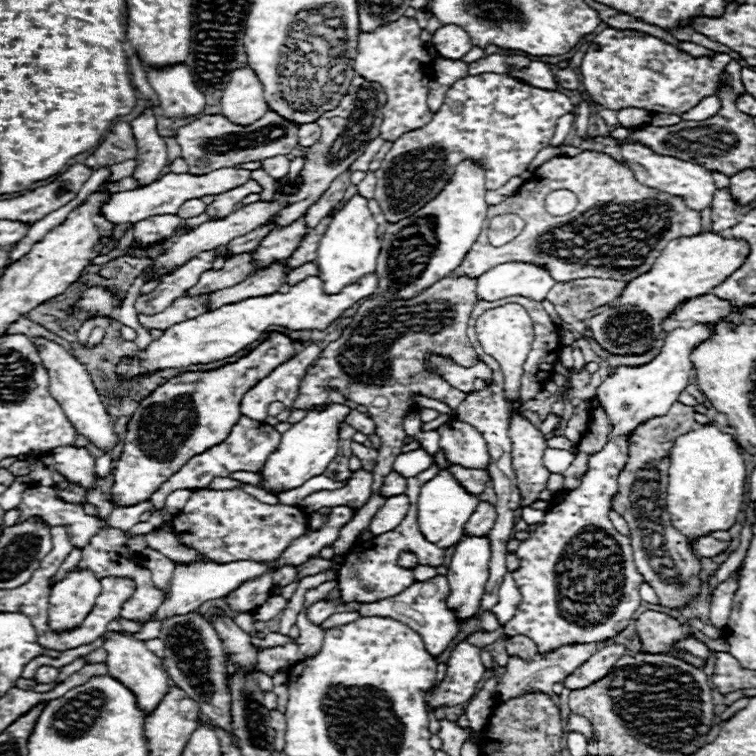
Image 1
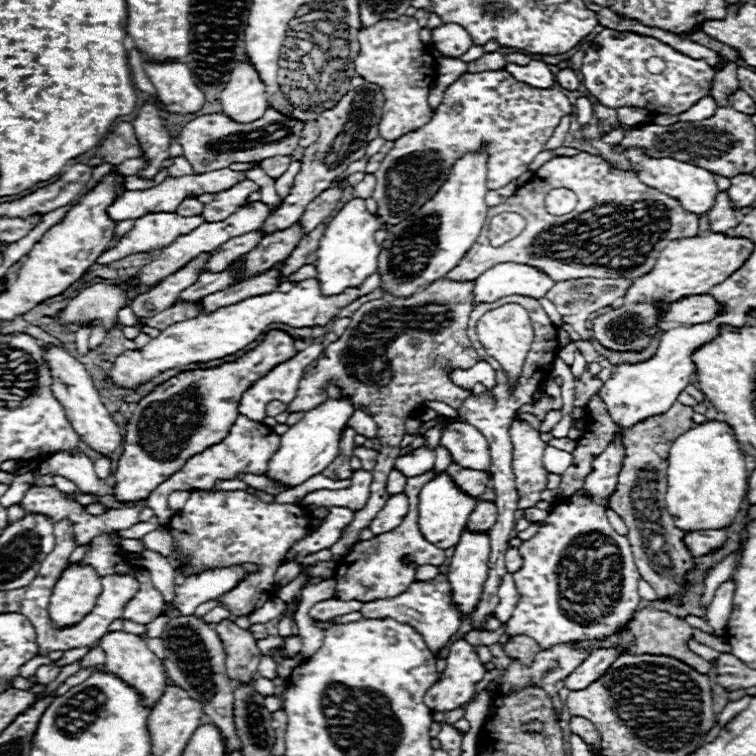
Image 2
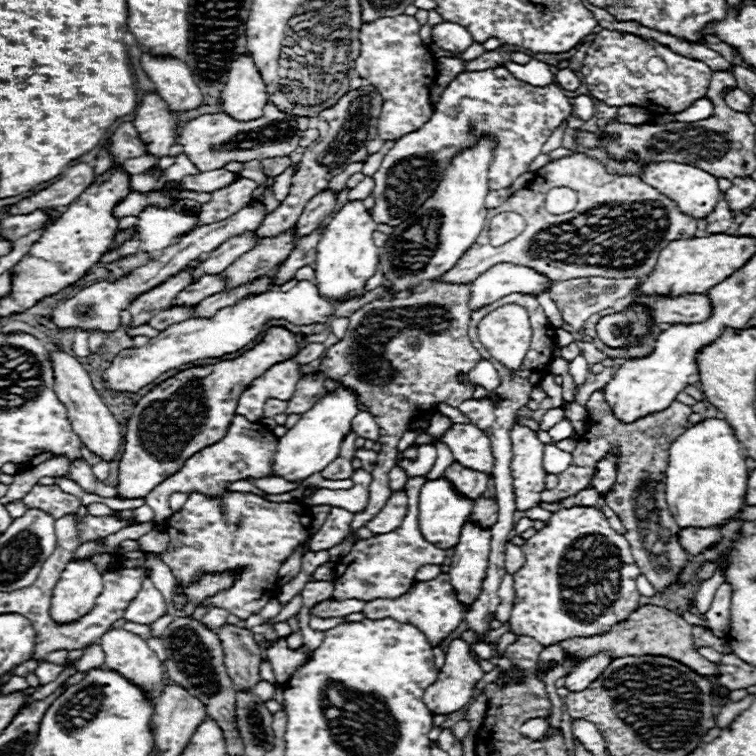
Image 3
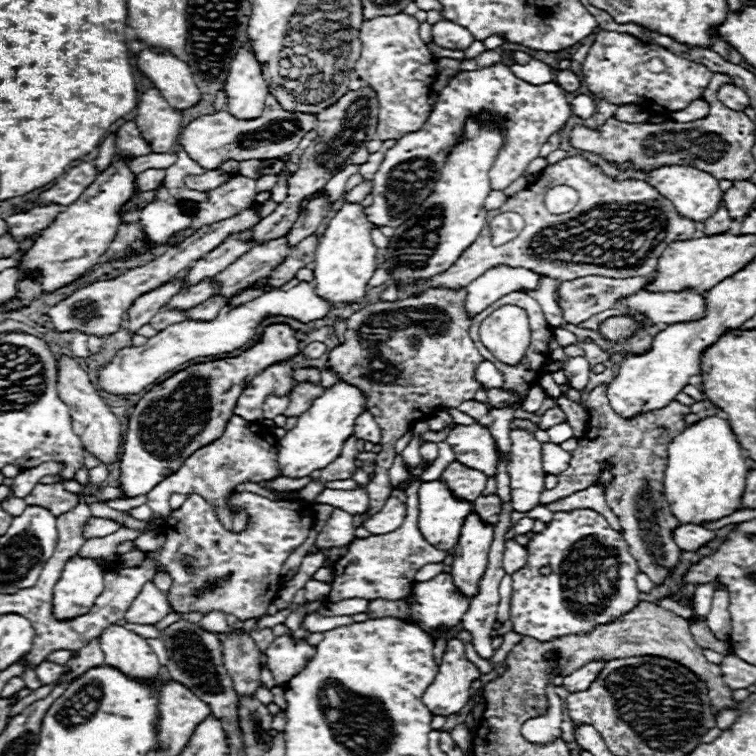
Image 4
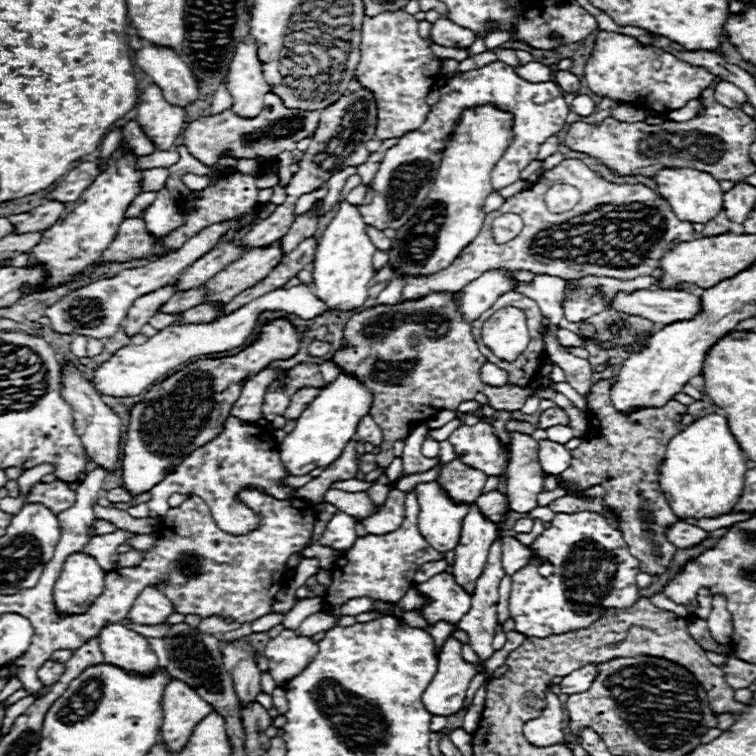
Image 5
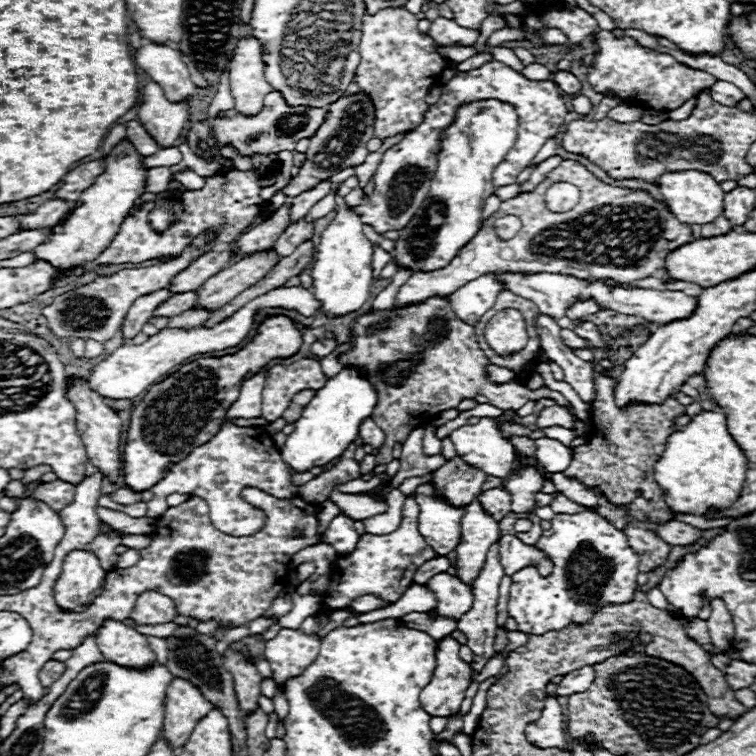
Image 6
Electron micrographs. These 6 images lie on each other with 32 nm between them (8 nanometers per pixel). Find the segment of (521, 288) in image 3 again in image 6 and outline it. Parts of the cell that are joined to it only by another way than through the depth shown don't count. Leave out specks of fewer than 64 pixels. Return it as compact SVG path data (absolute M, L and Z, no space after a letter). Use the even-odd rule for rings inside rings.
M488 272L480 278L476 278L474 282L468 282L454 294L450 294L450 304L452 304L454 312L458 314L458 318L462 318L470 326L474 326L478 322L478 318L482 316L482 312L492 308L498 292L506 290L504 284L496 276L498 276L496 272Z

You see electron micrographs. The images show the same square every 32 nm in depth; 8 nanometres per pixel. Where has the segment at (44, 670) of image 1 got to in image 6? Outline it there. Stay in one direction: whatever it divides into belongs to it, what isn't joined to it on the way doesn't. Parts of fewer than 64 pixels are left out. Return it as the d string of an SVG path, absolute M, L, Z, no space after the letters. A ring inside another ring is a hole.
M50 660L50 662L46 662L46 666L42 666L42 670L38 672L38 676L40 676L40 682L42 682L44 686L50 686L52 682L56 682L56 680L62 676L62 672L64 672L64 670L66 670L64 662Z

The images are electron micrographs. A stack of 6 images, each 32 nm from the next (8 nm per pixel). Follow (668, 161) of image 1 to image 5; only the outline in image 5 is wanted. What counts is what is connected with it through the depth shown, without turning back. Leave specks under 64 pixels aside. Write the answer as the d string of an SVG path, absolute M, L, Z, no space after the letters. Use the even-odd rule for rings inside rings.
M666 168L666 170L658 172L652 180L654 180L660 196L664 196L670 202L670 206L674 208L674 214L680 220L704 224L722 210L724 192L720 190L718 180L714 176L710 176L708 172L700 172L694 168Z

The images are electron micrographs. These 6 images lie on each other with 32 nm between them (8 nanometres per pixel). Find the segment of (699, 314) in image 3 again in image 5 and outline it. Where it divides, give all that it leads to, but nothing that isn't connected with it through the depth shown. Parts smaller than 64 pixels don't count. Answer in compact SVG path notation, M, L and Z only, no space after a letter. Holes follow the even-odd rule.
M636 290L632 294L618 294L612 308L634 316L644 316L650 322L670 324L698 316L702 310L702 300L700 296L682 290Z

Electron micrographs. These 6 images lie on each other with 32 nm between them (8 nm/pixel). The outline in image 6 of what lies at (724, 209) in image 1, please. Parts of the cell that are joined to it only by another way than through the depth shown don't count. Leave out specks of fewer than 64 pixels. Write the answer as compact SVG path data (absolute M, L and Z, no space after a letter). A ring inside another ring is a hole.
M718 216L714 222L710 222L710 224L704 224L704 226L702 226L702 238L722 236L722 234L728 234L730 230L732 230L730 222L728 222L724 216Z

